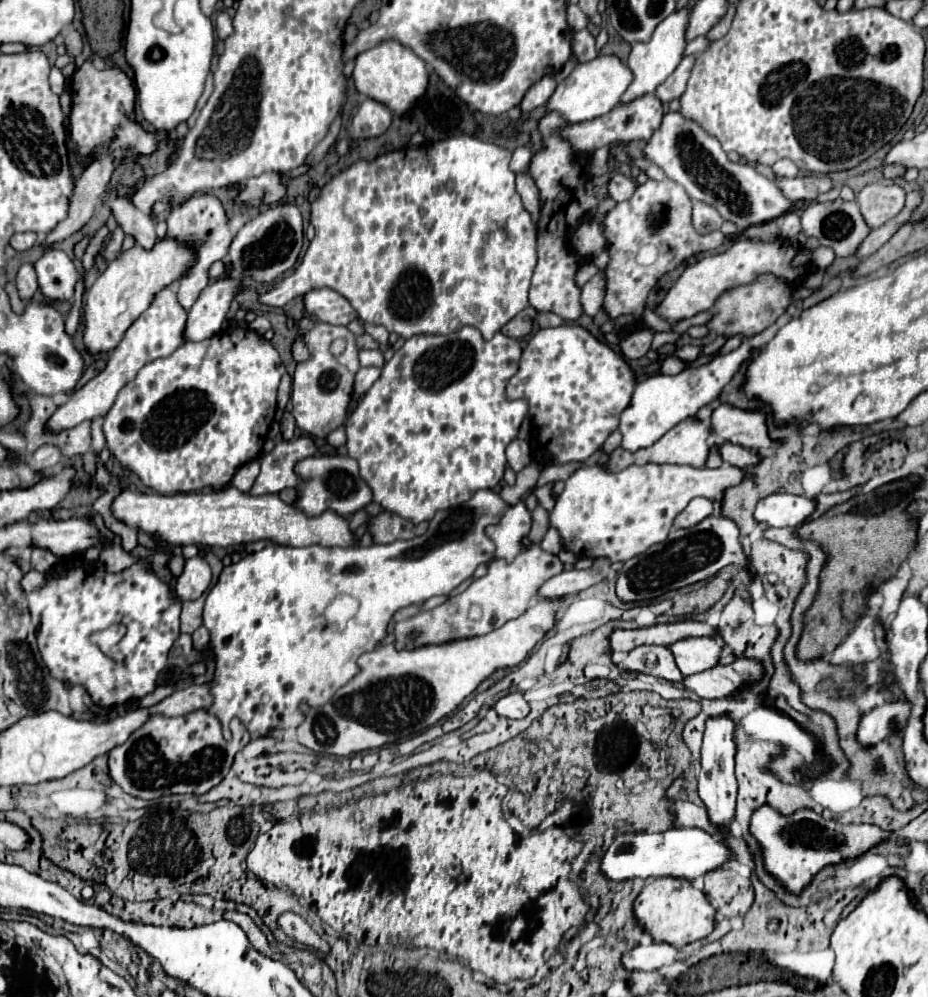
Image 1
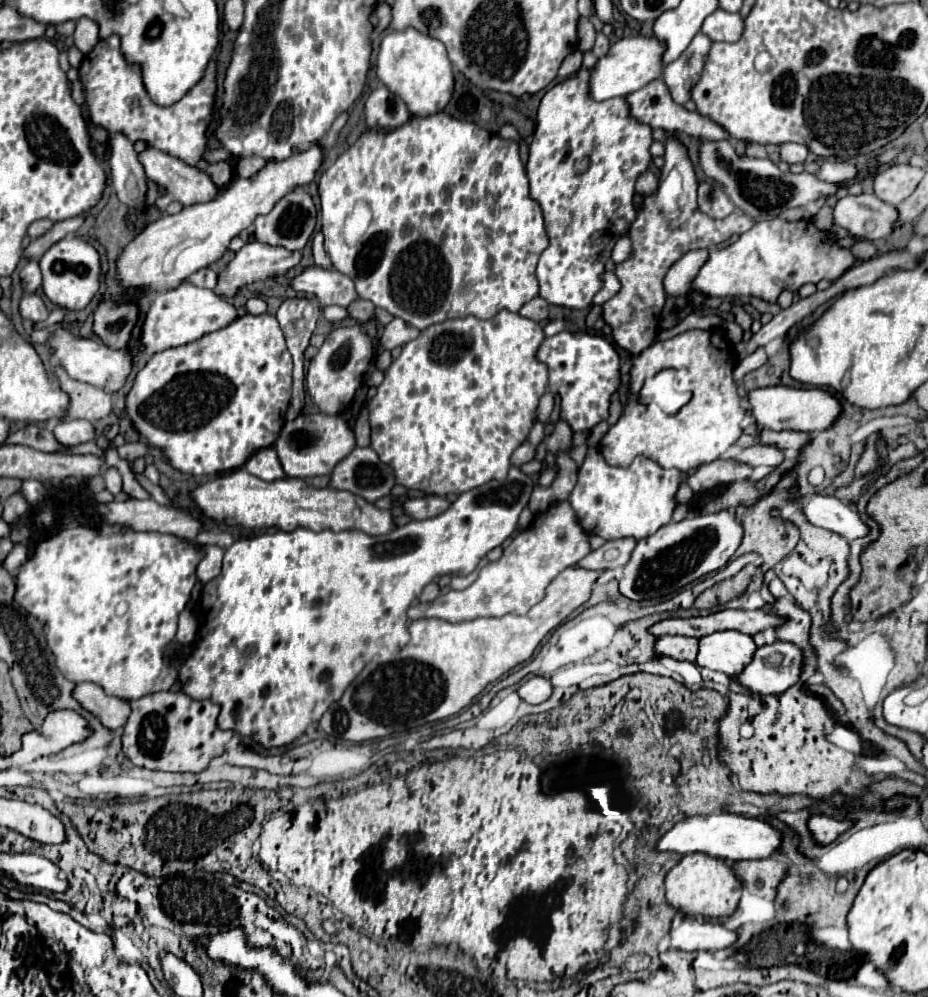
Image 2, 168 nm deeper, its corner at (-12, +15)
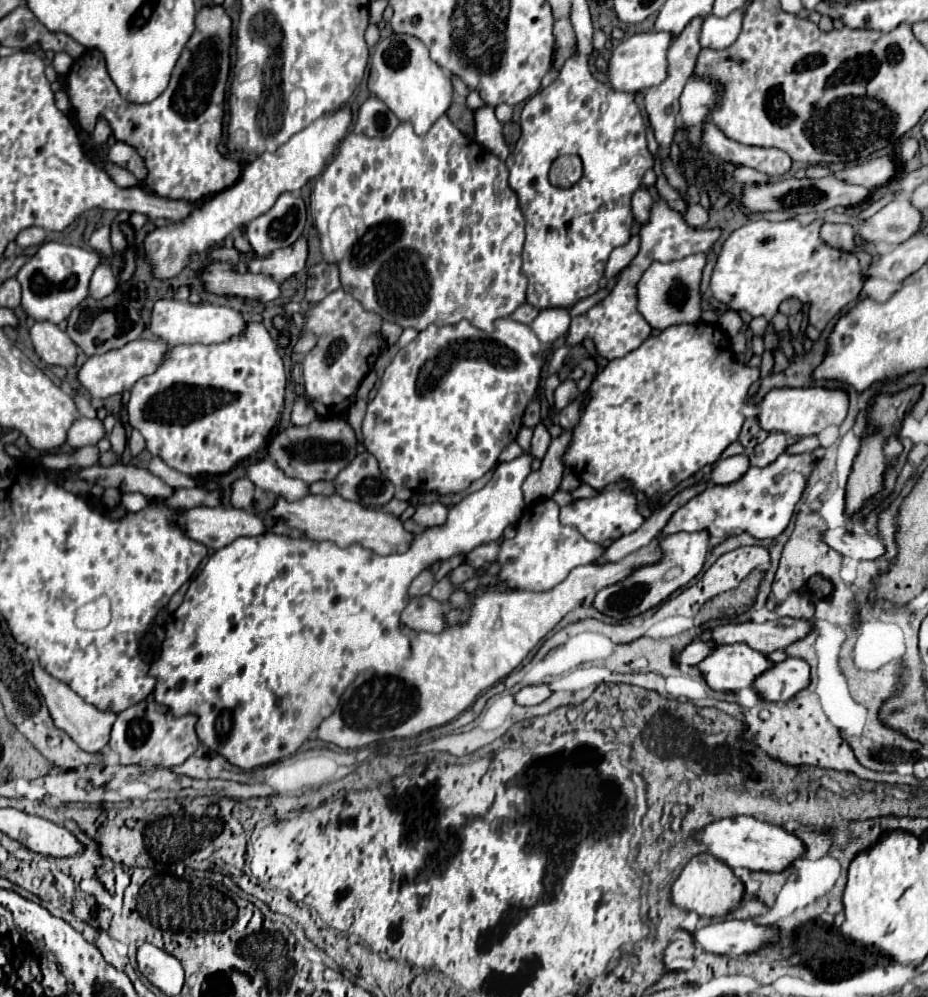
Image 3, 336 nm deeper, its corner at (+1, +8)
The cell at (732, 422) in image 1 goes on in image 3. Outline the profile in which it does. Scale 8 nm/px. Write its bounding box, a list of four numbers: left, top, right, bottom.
[757,387,847,437]

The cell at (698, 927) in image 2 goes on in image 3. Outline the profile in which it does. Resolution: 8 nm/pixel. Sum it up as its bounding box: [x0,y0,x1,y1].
[693,919,777,955]

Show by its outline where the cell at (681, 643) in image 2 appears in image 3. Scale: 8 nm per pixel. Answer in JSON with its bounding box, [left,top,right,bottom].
[677,641,715,665]

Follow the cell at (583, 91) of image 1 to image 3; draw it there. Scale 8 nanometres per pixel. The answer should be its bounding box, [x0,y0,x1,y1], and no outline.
[607,31,671,93]

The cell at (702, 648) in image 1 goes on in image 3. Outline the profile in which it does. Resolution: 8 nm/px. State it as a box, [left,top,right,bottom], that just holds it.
[697,643,771,691]

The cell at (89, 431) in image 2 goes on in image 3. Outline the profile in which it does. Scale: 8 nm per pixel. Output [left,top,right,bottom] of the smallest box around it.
[65,417,105,449]

